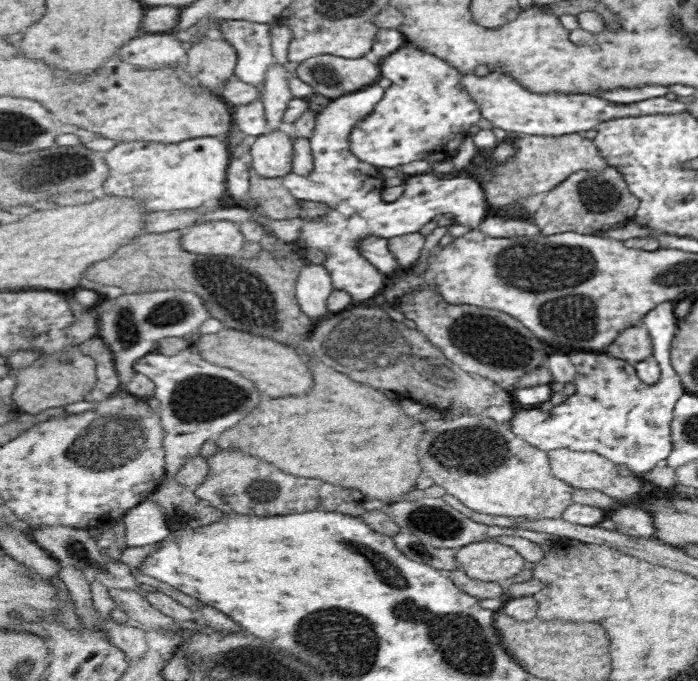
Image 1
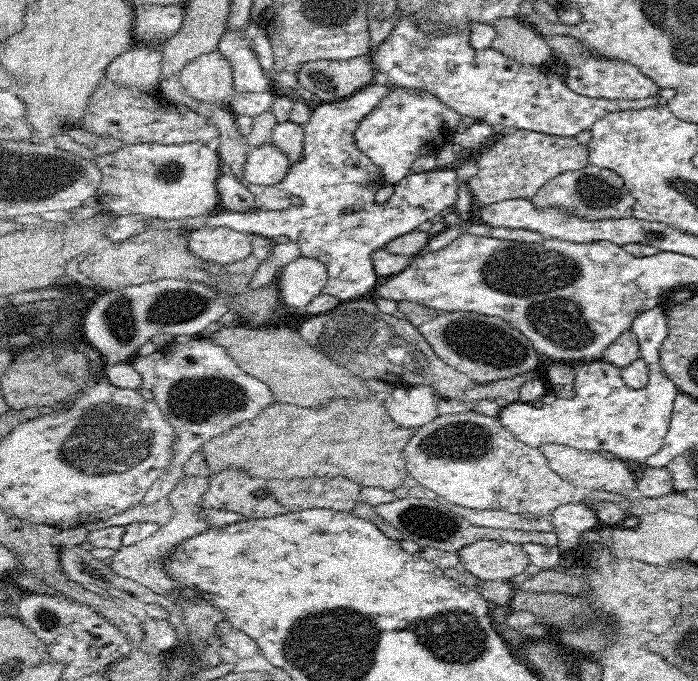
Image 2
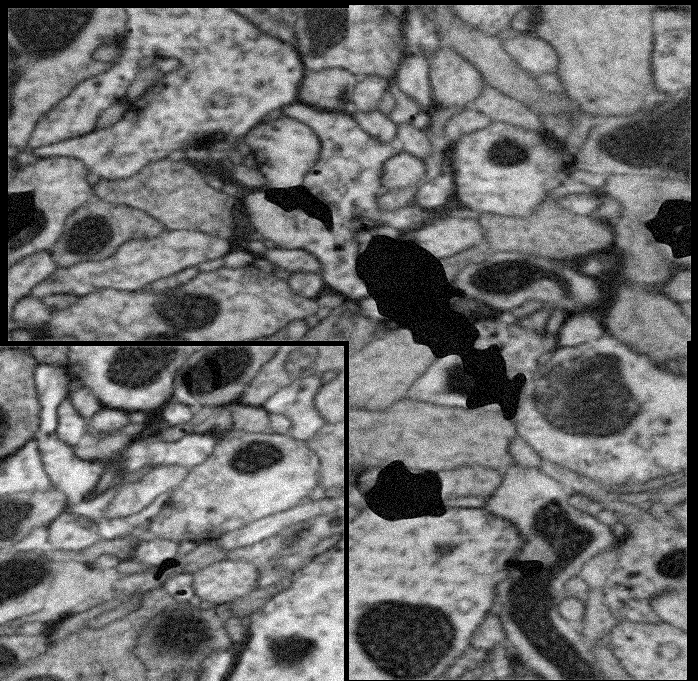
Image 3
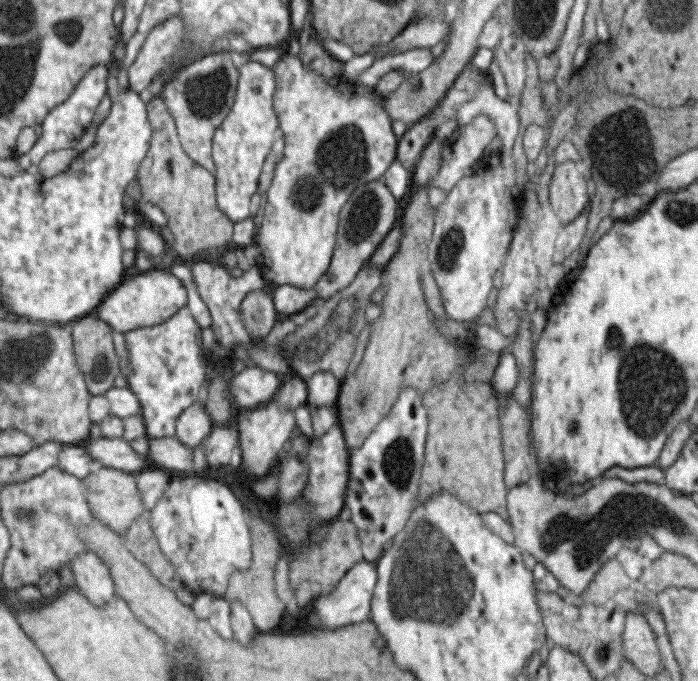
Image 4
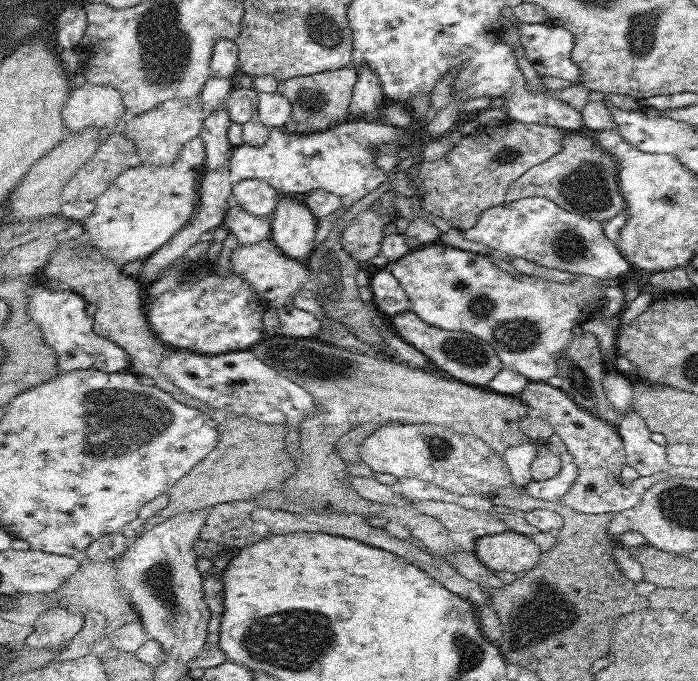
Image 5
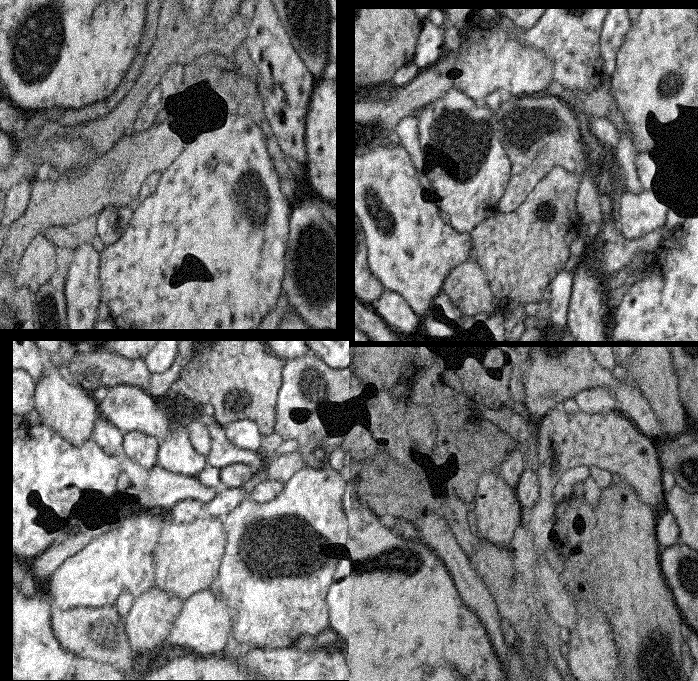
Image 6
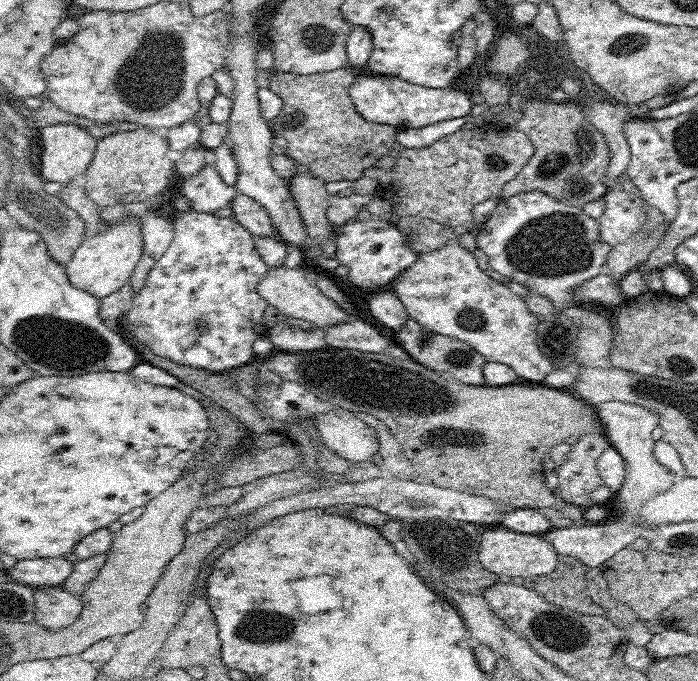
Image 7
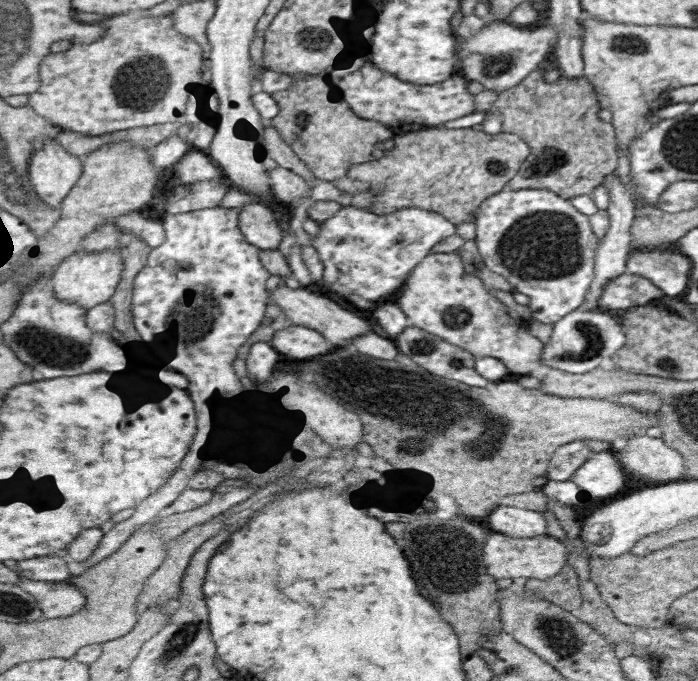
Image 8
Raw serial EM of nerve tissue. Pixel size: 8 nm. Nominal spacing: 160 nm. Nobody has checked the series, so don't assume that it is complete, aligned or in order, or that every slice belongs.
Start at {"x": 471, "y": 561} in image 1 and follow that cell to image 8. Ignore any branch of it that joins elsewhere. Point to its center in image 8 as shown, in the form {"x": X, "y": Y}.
{"x": 536, "y": 557}

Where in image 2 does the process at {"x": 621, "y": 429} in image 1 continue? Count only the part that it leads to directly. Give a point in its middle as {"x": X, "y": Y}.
{"x": 604, "y": 415}

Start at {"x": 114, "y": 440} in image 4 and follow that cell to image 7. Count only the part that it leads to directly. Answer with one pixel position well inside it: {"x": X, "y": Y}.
{"x": 208, "y": 192}

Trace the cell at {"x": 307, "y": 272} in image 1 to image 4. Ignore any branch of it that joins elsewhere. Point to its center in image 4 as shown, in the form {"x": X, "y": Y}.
{"x": 253, "y": 386}

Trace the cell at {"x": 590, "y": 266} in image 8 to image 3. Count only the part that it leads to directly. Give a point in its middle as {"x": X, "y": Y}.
{"x": 134, "y": 265}

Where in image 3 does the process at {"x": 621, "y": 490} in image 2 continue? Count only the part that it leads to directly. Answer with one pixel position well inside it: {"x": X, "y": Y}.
{"x": 131, "y": 499}

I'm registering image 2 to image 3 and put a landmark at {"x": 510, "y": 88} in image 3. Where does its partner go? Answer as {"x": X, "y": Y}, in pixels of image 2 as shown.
{"x": 144, "y": 110}

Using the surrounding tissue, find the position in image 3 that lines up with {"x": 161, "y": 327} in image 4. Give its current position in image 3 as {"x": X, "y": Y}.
{"x": 321, "y": 163}

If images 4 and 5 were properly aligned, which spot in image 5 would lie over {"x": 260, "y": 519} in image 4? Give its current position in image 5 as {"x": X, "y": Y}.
{"x": 168, "y": 257}

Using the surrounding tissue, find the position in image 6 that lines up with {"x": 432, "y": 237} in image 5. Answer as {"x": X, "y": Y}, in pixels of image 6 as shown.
{"x": 462, "y": 272}

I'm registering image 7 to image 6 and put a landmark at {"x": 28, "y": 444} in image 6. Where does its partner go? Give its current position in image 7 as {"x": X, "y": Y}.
{"x": 246, "y": 317}

